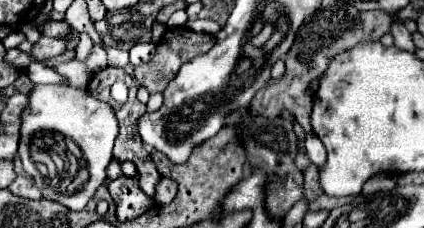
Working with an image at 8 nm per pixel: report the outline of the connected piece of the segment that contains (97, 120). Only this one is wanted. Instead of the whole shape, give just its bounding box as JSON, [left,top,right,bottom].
[19,85,119,211]

